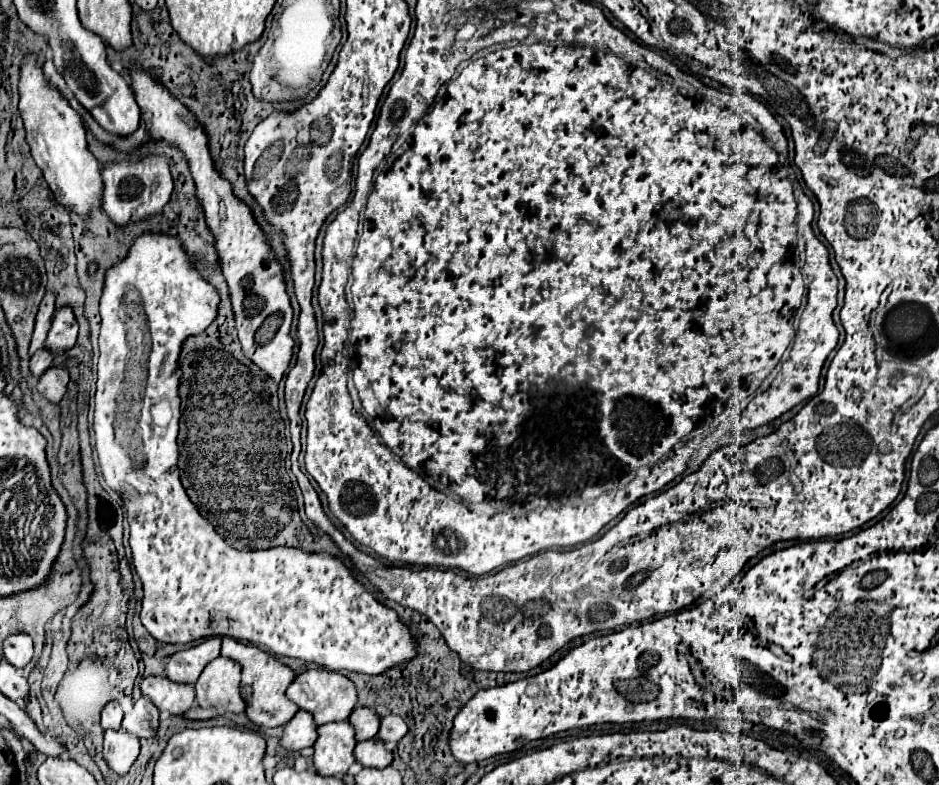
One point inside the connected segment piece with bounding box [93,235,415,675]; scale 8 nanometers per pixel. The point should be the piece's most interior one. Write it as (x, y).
(293, 604)

